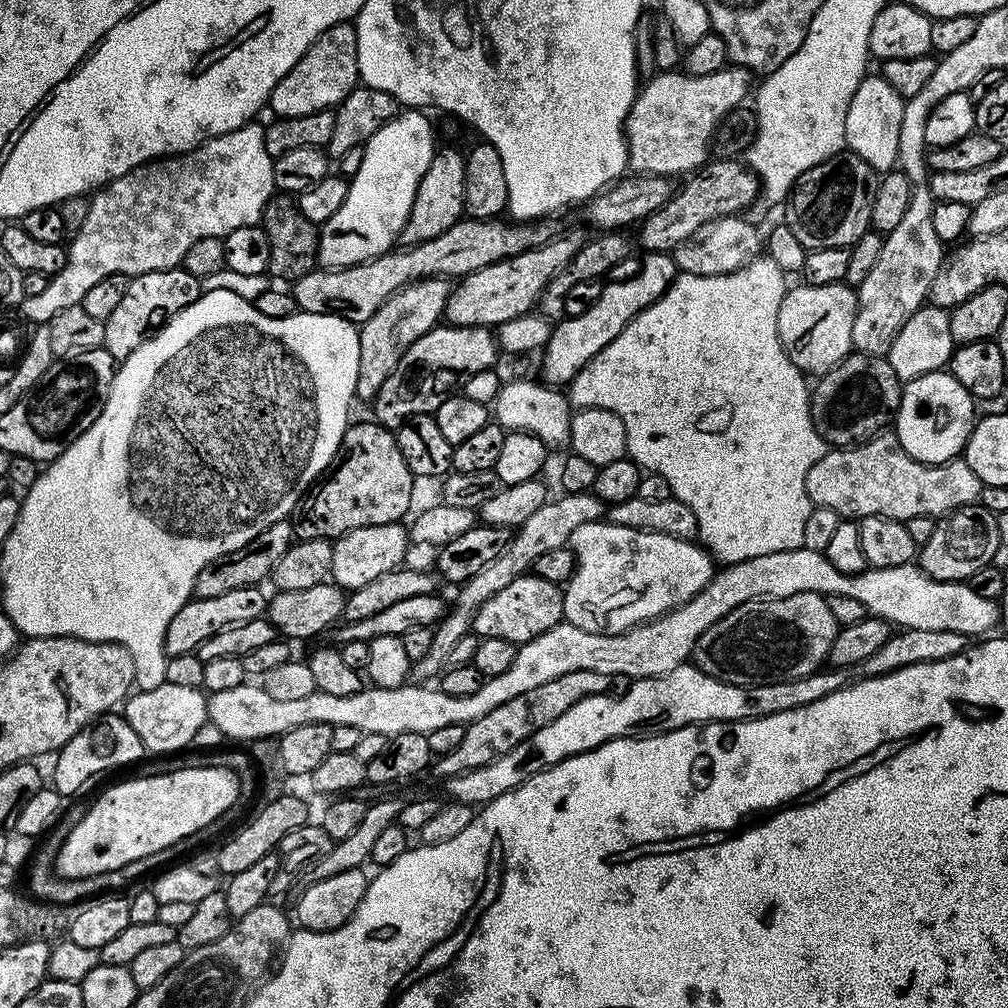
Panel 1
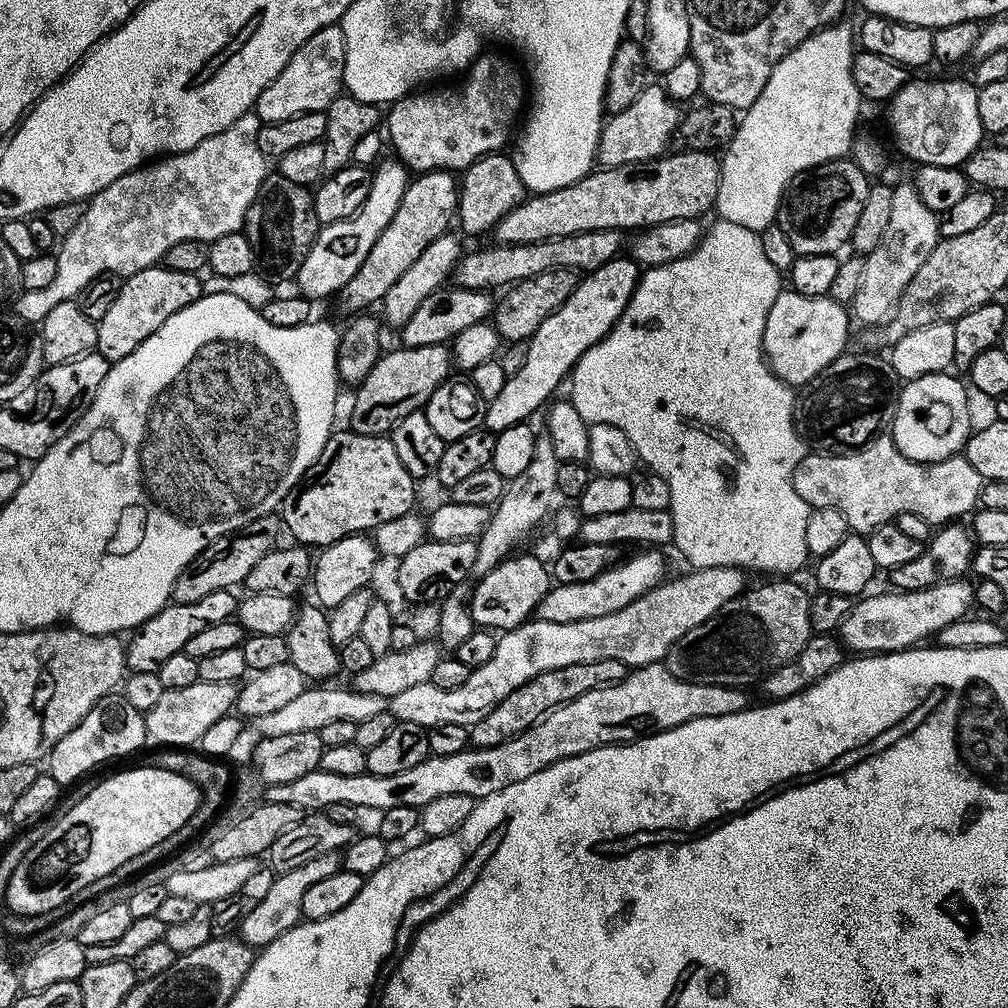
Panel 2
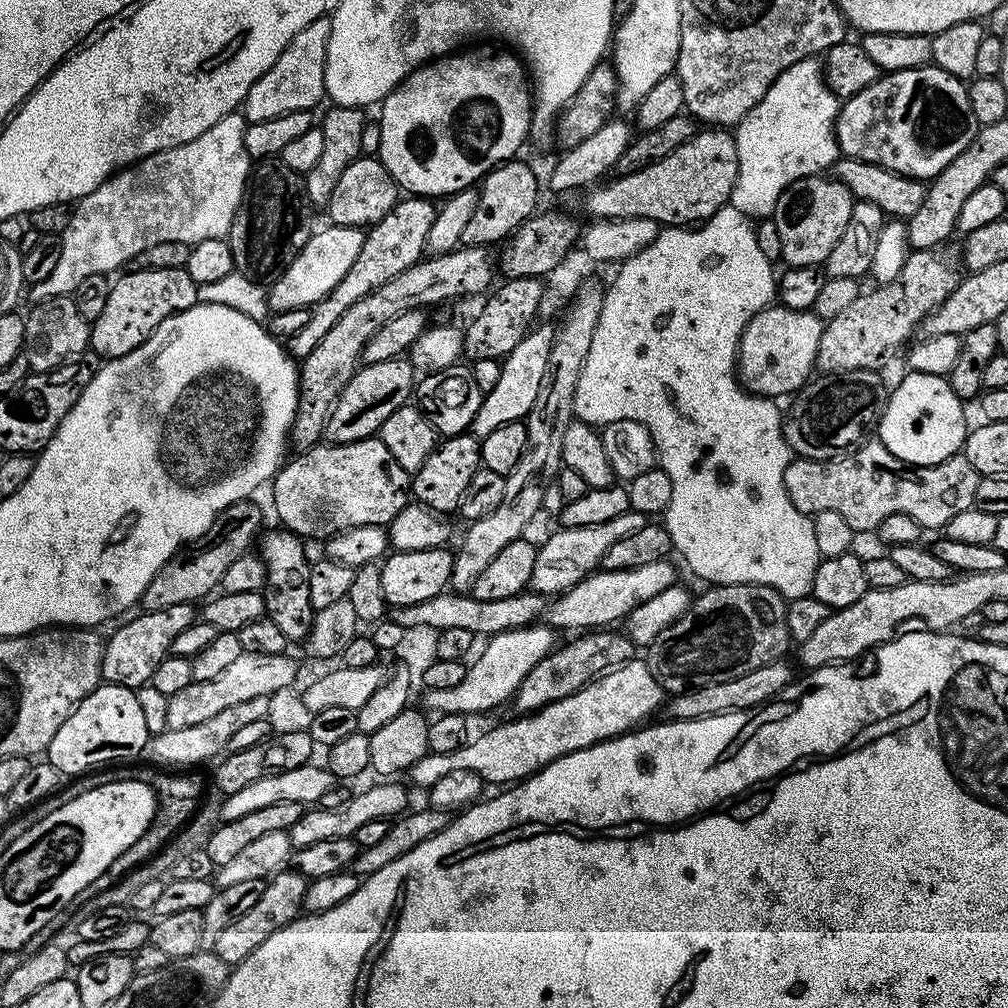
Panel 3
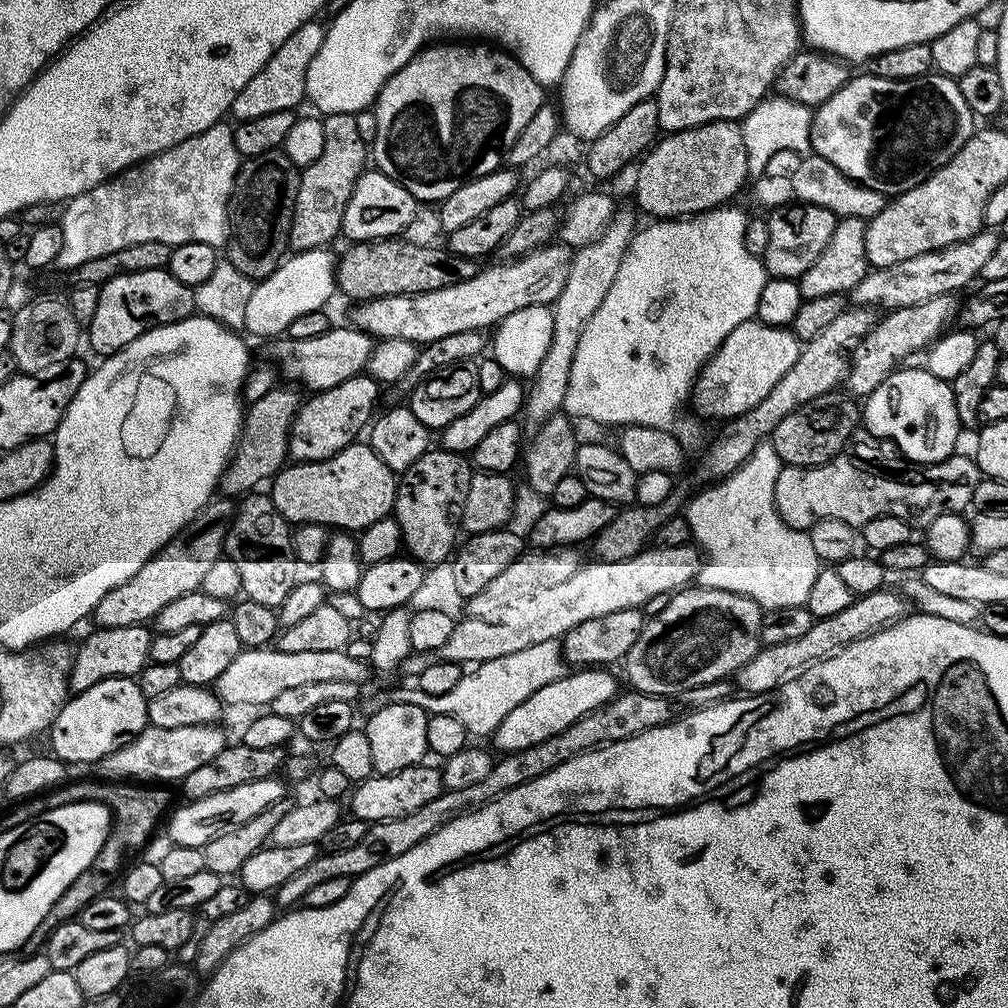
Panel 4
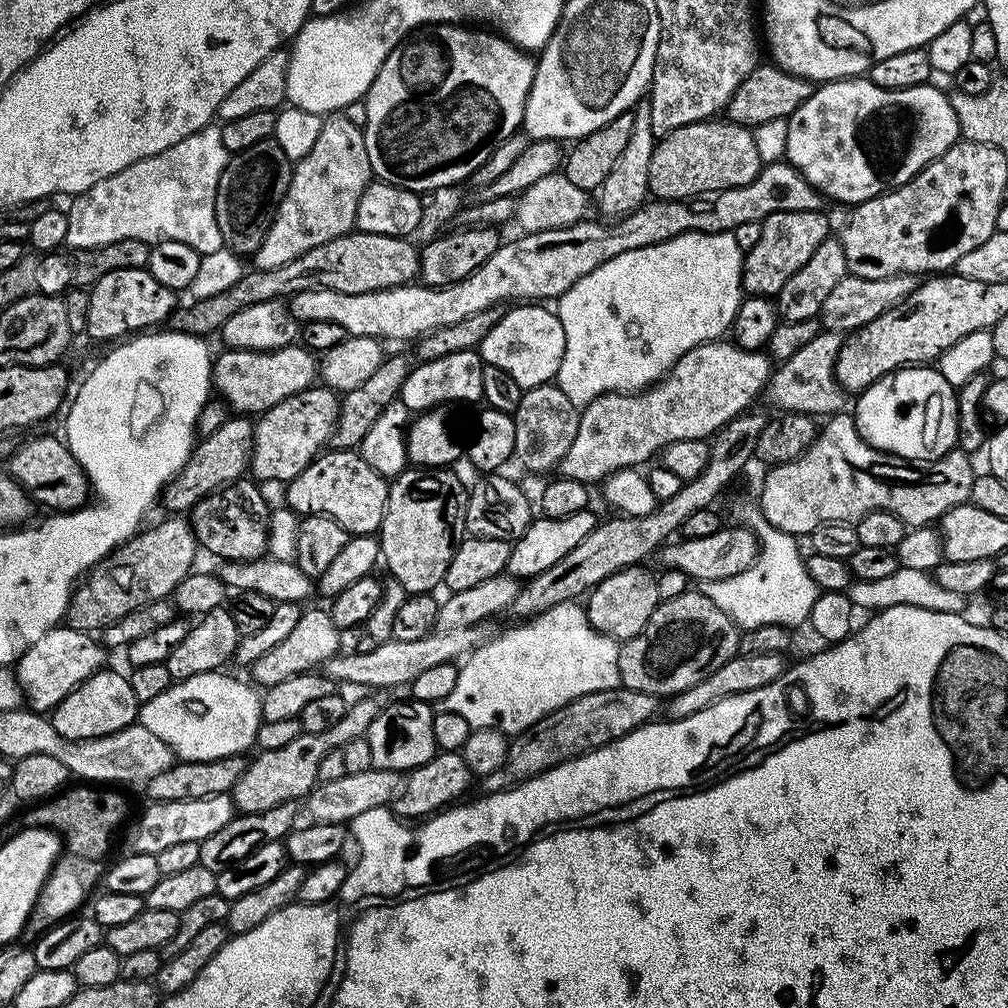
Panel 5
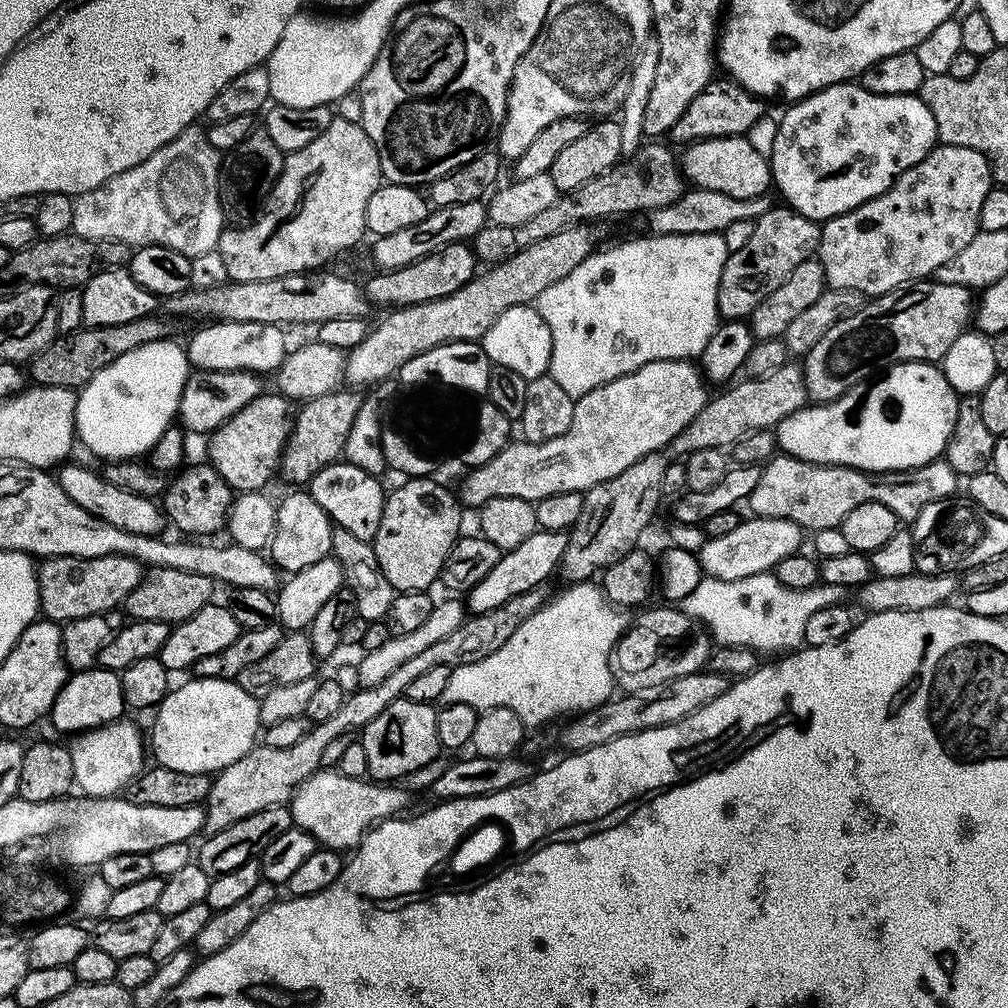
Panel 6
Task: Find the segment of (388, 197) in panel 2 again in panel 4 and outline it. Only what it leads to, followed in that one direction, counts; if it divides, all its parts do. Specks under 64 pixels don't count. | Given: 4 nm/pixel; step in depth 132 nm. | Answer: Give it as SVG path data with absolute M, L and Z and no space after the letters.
M327 247L311 248L305 252L289 255L270 274L266 280L261 280L253 287L250 303L246 305L246 322L244 328L256 336L279 337L287 333L290 322L301 314L319 312L324 303L337 291L336 269L334 256L328 253Z

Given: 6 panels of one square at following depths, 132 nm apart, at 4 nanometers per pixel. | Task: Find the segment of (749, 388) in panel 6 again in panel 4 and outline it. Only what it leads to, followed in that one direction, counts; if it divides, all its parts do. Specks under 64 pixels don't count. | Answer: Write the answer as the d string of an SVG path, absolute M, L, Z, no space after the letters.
M955 295L926 298L926 302L918 302L918 306L893 308L877 319L876 325L850 353L850 367L846 377L847 391L857 398L868 397L888 375L897 371L898 366L907 361L904 360L907 356L920 351L923 353L935 340L940 339L949 331L951 324L948 323L957 319L956 299Z

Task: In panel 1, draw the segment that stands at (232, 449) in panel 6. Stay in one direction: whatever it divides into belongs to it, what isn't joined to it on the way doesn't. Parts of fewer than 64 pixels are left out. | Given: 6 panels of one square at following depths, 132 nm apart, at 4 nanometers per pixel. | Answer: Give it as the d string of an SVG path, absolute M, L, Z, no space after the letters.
M437 326L431 328L418 342L414 342L402 354L400 365L382 382L376 399L371 401L370 408L375 423L383 428L395 430L402 422L423 412L434 414L448 396L463 385L470 374L493 367L498 357L498 341L490 328L471 328L470 326Z

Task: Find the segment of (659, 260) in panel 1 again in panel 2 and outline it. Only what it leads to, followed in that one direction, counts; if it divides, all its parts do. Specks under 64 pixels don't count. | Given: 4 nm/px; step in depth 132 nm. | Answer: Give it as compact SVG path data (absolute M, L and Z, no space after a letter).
M617 258L587 273L577 283L570 298L566 298L566 302L562 302L562 306L558 306L558 310L554 310L538 330L534 330L525 347L528 349L524 352L524 361L517 366L516 372L514 368L509 375L498 398L487 401L483 427L490 432L501 432L506 430L506 426L525 423L532 418L528 416L534 415L545 403L544 408L556 396L556 387L569 379L582 354L586 354L586 350L598 343L616 325L618 318L622 318L638 286L641 271L641 265L635 260Z

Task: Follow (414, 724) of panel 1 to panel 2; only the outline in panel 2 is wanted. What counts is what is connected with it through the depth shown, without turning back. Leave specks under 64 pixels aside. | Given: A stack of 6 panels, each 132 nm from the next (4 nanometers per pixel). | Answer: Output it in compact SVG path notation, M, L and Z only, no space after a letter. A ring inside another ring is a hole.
M698 568L688 570L677 580L665 579L646 594L634 598L630 606L614 610L614 614L578 622L529 619L516 628L507 629L497 639L494 654L483 666L473 668L470 678L466 678L458 690L438 690L431 682L414 686L391 697L390 711L397 721L414 722L427 729L442 722L470 726L478 722L478 718L486 718L506 694L514 694L518 686L530 682L530 678L538 678L538 674L546 674L546 670L582 662L602 662L602 658L614 658L627 664L629 669L661 663L682 634L690 634L694 626L702 626L706 618L718 614L726 602L745 591L744 576L739 568ZM308 686L298 698L293 698L286 706L274 710L274 714L262 714L255 717L257 737L269 736L278 738L278 734L302 734L303 732L319 732L320 728L330 722L353 721L356 725L366 718L374 718L386 711L386 700L383 696L357 692L348 688L324 688L328 686Z

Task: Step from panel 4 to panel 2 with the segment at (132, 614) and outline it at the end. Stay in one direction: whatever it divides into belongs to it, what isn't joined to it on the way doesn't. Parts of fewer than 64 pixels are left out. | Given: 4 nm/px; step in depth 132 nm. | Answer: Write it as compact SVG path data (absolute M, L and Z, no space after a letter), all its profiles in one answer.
M273 514L254 518L254 522L250 522L245 528L218 538L201 550L178 574L175 584L172 585L172 600L177 604L202 602L202 597L214 594L214 590L232 590L243 585L246 574L250 574L255 564L266 558L272 548L277 547L279 540L276 539L279 538L280 532L282 536L281 517Z

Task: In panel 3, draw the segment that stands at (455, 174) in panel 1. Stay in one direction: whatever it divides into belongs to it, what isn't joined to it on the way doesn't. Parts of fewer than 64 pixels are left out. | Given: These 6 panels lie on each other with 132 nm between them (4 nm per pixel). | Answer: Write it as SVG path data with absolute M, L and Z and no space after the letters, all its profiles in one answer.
M409 195L407 198L397 199L395 206L377 224L364 232L362 250L358 250L358 258L354 258L350 270L346 270L346 275L330 294L326 294L323 300L319 300L310 311L310 318L306 321L306 326L298 330L296 336L289 336L286 340L286 348L293 357L303 358L322 342L322 337L338 323L338 318L358 302L358 298L366 298L370 290L378 290L378 286L386 286L390 278L397 274L402 274L402 270L410 270L410 266L417 264L425 255L428 246L428 235L430 225L434 223L437 205L431 199L423 196Z

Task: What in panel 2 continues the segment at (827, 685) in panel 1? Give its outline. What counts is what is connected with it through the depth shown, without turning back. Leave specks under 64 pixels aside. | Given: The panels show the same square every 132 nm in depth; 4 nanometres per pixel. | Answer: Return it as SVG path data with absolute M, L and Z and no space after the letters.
M663 663L647 664L631 669L622 682L590 690L582 694L582 698L574 698L574 702L555 708L534 726L498 746L469 747L449 756L429 755L428 759L418 762L418 766L401 770L398 774L326 774L317 770L302 774L302 778L294 778L294 782L271 785L267 789L266 800L286 802L305 810L327 810L334 806L334 802L346 802L358 810L383 810L394 806L410 806L419 810L426 806L426 802L442 798L442 794L483 798L514 782L522 782L522 778L530 778L530 774L538 774L538 770L546 770L559 760L581 756L607 744L622 744L654 732L665 732L694 718L741 712L750 704L746 693L744 688L680 680Z

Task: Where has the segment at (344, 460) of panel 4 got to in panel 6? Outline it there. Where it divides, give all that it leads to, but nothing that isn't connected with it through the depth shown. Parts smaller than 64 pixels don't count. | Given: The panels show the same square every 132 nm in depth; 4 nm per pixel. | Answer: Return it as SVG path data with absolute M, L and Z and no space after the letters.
M347 462L327 464L314 478L309 480L306 490L326 510L326 514L337 528L350 530L354 538L362 538L371 542L378 534L378 526L382 522L382 510L386 488L380 485L381 481L371 476L366 470Z

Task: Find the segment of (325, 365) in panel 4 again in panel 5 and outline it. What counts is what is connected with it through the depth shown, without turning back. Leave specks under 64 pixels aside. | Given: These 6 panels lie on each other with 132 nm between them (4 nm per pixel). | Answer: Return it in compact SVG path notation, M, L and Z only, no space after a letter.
M296 342L269 352L228 348L212 361L212 386L215 395L233 413L249 418L259 417L261 412L278 406L278 402L282 402L282 398L290 398L290 394L298 394L313 387L317 380L317 357Z

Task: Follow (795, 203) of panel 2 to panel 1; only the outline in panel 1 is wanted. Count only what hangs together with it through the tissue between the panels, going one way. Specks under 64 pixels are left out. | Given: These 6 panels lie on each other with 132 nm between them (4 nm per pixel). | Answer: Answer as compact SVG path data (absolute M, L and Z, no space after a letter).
M847 150L806 170L788 193L783 205L783 223L794 230L805 250L852 247L872 223L872 203L878 174L862 158Z

